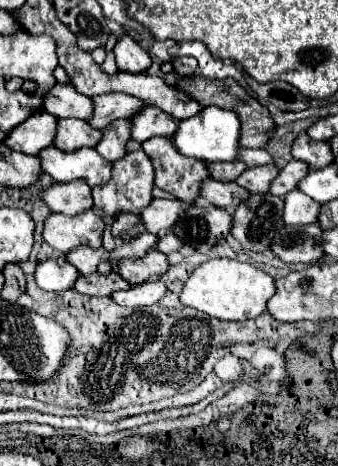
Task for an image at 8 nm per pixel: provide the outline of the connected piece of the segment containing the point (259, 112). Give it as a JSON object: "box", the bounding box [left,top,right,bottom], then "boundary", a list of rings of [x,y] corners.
{"box":[182,76,276,148],"boundary":[[[188,76],[182,82],[182,90],[188,92],[196,102],[202,106],[218,106],[224,110],[234,110],[242,122],[242,138],[240,144],[244,148],[266,148],[270,138],[274,136],[276,124],[268,112],[254,96],[250,96],[234,78],[224,78],[224,80],[206,80],[202,76]]]}

